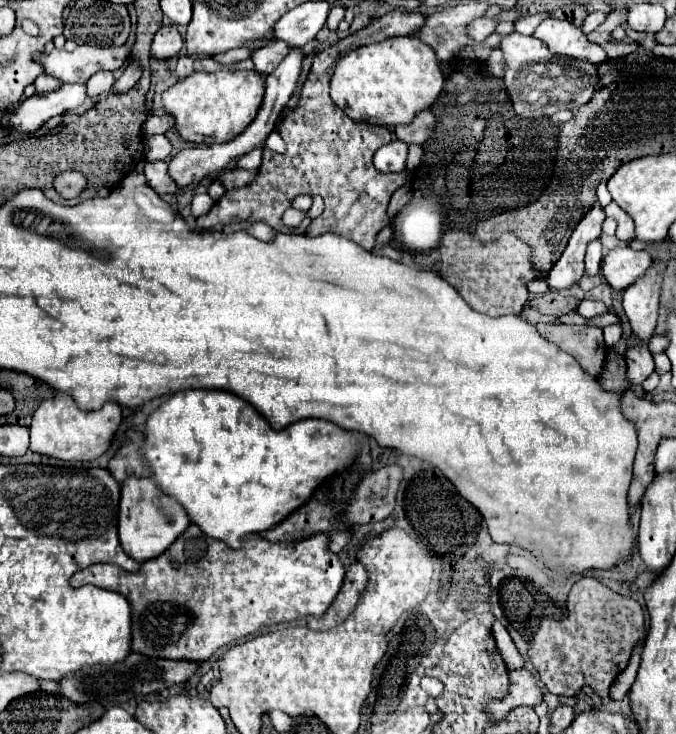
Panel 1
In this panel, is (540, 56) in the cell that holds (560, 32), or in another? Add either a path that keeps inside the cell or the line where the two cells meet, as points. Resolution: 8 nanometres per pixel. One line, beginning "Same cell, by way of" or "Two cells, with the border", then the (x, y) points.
Two cells, with the border (534, 36), (540, 39), (540, 41), (544, 41), (553, 54), (585, 59), (598, 64)

